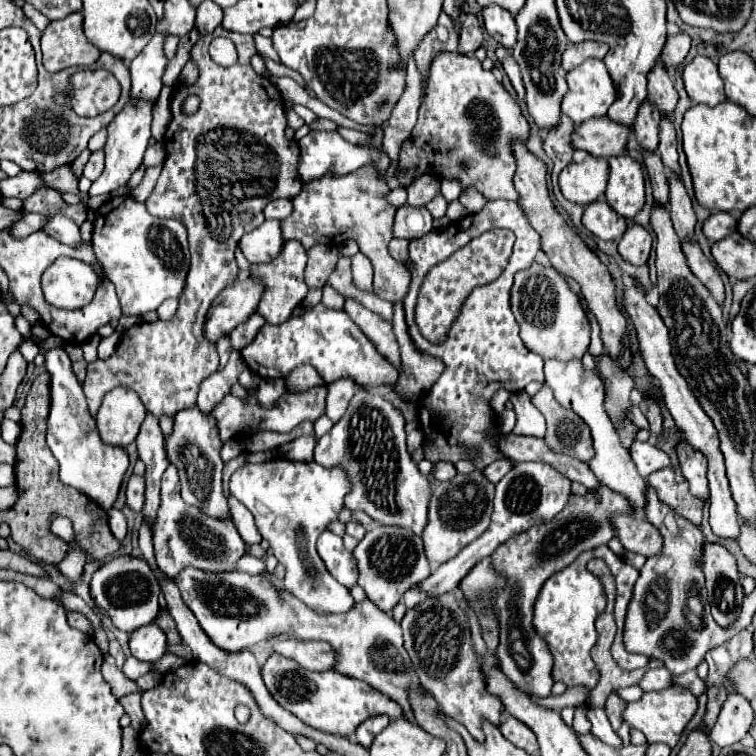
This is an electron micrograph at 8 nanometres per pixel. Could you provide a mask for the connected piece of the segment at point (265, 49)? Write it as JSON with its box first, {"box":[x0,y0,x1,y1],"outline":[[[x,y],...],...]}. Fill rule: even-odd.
{"box":[255,33,279,61],"outline":[[[259,33],[255,35],[255,45],[259,49],[259,53],[263,53],[265,57],[271,57],[273,61],[279,61],[277,59],[277,51],[273,51],[273,41],[271,39],[263,39]]]}

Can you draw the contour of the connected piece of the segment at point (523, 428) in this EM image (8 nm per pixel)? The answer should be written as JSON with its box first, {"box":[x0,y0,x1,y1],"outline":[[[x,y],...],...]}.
{"box":[510,391,546,438],"outline":[[[524,391],[512,393],[510,397],[514,411],[518,412],[518,422],[512,433],[543,438],[546,432],[545,419]]]}

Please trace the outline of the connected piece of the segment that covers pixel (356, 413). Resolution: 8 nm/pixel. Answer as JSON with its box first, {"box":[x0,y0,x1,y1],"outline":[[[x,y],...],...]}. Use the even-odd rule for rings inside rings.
{"box":[315,389,431,535],"outline":[[[357,389],[345,415],[333,425],[329,435],[323,435],[317,441],[315,461],[323,467],[345,467],[345,473],[349,475],[349,479],[353,479],[353,491],[349,491],[349,495],[345,495],[345,507],[349,511],[361,509],[373,521],[377,521],[381,525],[405,527],[405,529],[411,529],[415,535],[423,533],[423,529],[427,525],[429,499],[431,499],[429,479],[427,479],[427,475],[419,473],[417,463],[413,463],[411,455],[407,453],[403,415],[381,395],[369,393],[367,389]]]}

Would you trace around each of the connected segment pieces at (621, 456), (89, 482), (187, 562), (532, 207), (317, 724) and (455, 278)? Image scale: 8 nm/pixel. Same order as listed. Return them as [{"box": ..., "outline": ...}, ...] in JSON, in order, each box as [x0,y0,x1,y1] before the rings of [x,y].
[{"box":[545,359,647,515],"outline":[[[549,359],[549,361],[545,361],[545,385],[549,385],[553,389],[555,399],[563,407],[573,409],[591,427],[593,449],[595,449],[595,455],[589,461],[591,471],[611,491],[617,491],[617,493],[621,493],[621,495],[625,495],[629,499],[629,503],[633,507],[633,515],[641,515],[643,507],[645,507],[647,485],[645,485],[643,477],[637,473],[637,467],[629,459],[625,447],[621,447],[621,439],[619,439],[609,415],[605,413],[605,407],[603,407],[605,385],[599,379],[599,375],[593,373],[593,371],[585,371],[585,367],[581,367],[581,361],[577,361],[577,359],[569,361],[569,363],[561,363],[557,359]]]},{"box":[45,349,129,511],"outline":[[[51,349],[45,353],[45,367],[51,377],[49,391],[51,391],[51,403],[49,403],[49,417],[47,417],[47,445],[53,451],[55,459],[61,465],[59,477],[65,485],[71,485],[91,497],[93,501],[101,503],[105,511],[109,511],[117,499],[123,475],[129,467],[129,457],[123,447],[107,445],[101,441],[95,419],[89,415],[87,401],[83,395],[83,387],[73,375],[71,359],[65,353],[65,349]]]},{"box":[151,465,245,579],"outline":[[[169,465],[163,473],[161,505],[151,523],[151,533],[157,565],[171,579],[175,579],[185,567],[195,567],[209,573],[229,573],[235,571],[237,561],[245,555],[245,541],[237,533],[231,519],[213,519],[203,511],[197,511],[197,507],[189,507],[181,499],[177,469],[173,465]]]},{"box":[513,143,627,357],"outline":[[[523,143],[513,145],[513,153],[517,159],[517,173],[515,173],[515,189],[521,195],[519,205],[523,207],[525,215],[529,217],[529,223],[533,229],[541,235],[541,249],[547,253],[551,265],[563,273],[565,277],[575,279],[581,285],[581,291],[585,295],[585,301],[595,315],[597,323],[601,325],[601,339],[605,345],[605,351],[613,357],[623,355],[623,345],[627,341],[627,319],[621,313],[615,297],[615,281],[609,273],[609,269],[599,261],[599,257],[581,241],[581,237],[567,225],[563,215],[555,209],[555,205],[549,199],[549,189],[545,181],[545,163],[537,159]]]},{"box":[263,655,403,737],"outline":[[[271,655],[267,663],[263,665],[263,681],[273,695],[273,699],[287,709],[289,713],[297,715],[305,725],[319,729],[323,733],[333,733],[341,737],[351,737],[355,729],[373,715],[387,715],[389,719],[403,717],[403,711],[393,699],[383,695],[381,691],[375,691],[363,681],[357,681],[353,677],[341,675],[333,669],[329,671],[307,671],[293,663],[291,659],[285,659],[281,655]]]},{"box":[415,229,515,345],"outline":[[[509,229],[487,231],[477,239],[473,239],[469,245],[465,245],[463,249],[459,249],[455,255],[451,255],[451,259],[431,267],[423,285],[419,287],[419,297],[415,305],[415,323],[427,341],[437,345],[447,339],[447,331],[457,319],[473,287],[495,281],[501,275],[501,271],[507,267],[513,243],[515,243],[515,235]]]}]

